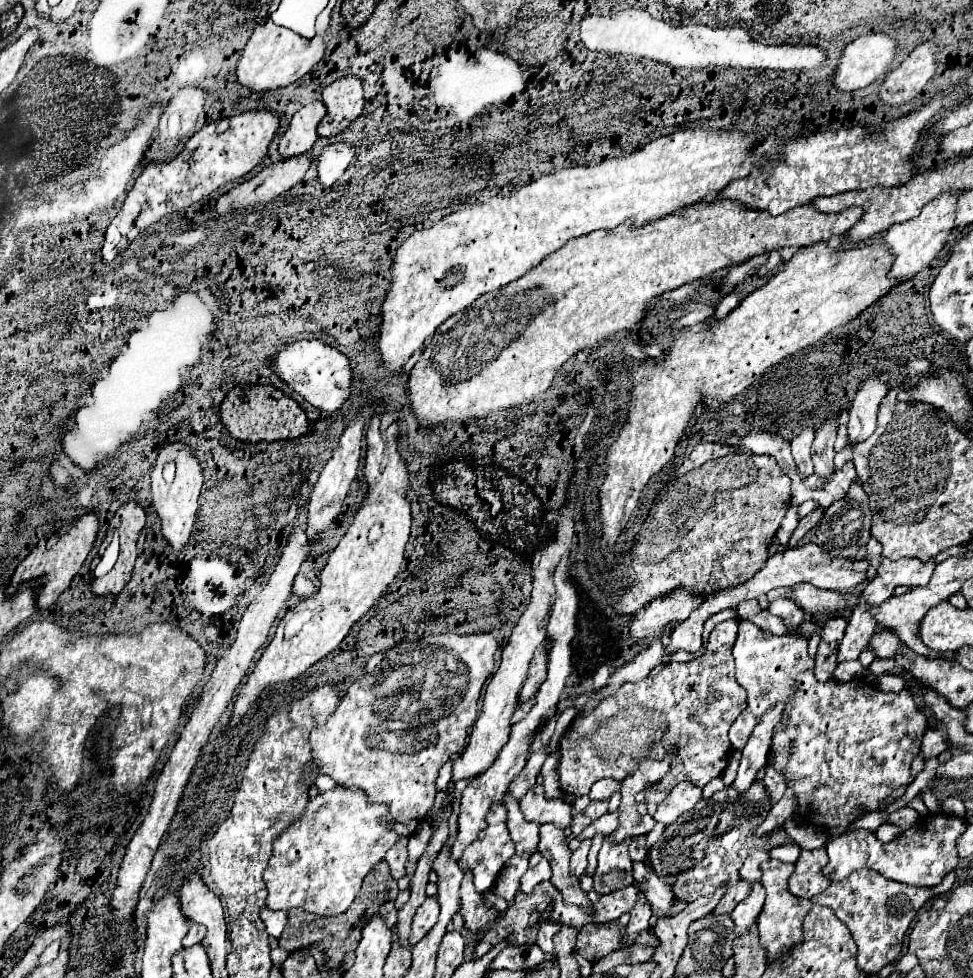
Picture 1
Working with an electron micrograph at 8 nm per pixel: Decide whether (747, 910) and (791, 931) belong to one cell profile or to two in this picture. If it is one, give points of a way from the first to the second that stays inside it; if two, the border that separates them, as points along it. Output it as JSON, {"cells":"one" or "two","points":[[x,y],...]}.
{"cells":"two","points":[[757,923],[757,918],[759,917],[761,910],[763,909],[763,904],[766,898],[766,892],[764,891],[764,888],[762,887],[760,881]]}

